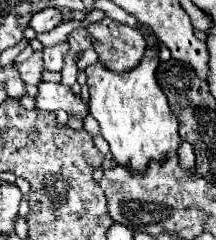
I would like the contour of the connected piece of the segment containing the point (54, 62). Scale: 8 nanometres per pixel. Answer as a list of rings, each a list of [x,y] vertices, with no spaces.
[[[67,42],[57,44],[57,46],[51,46],[51,48],[43,48],[45,68],[47,70],[53,70],[53,72],[59,72],[61,66],[63,66],[63,56],[67,54],[67,50],[69,50],[69,44]]]

